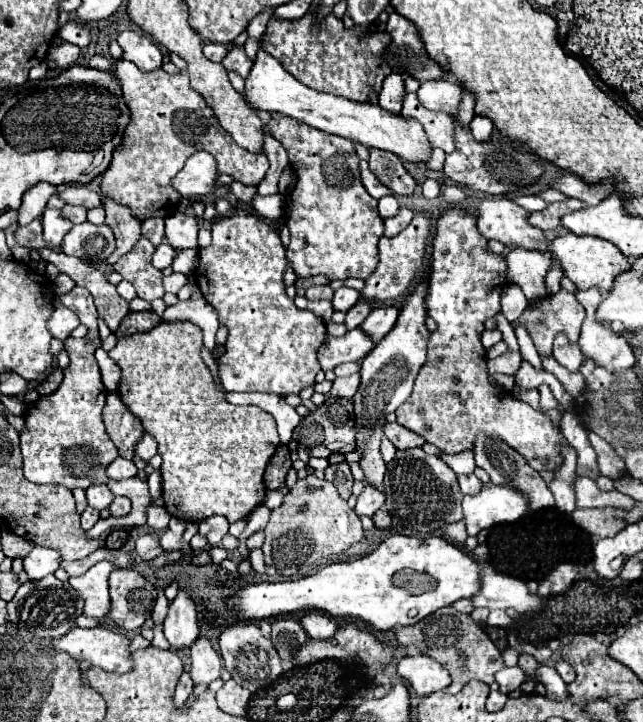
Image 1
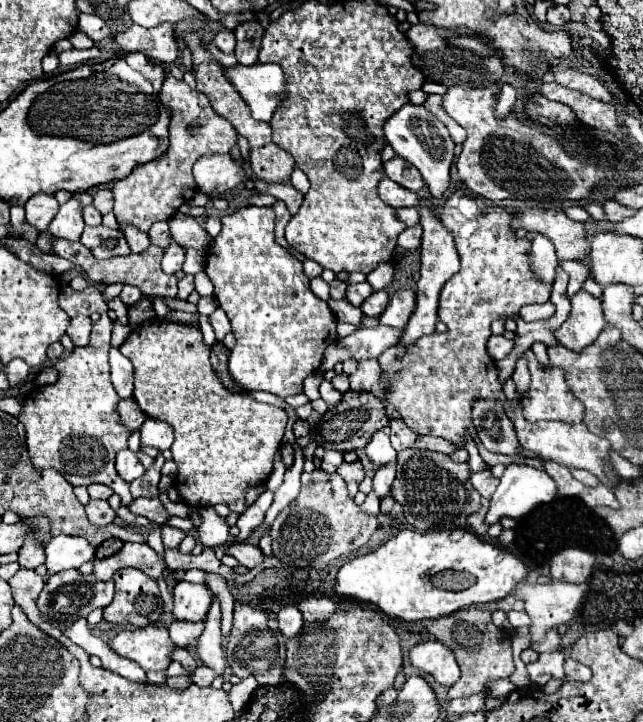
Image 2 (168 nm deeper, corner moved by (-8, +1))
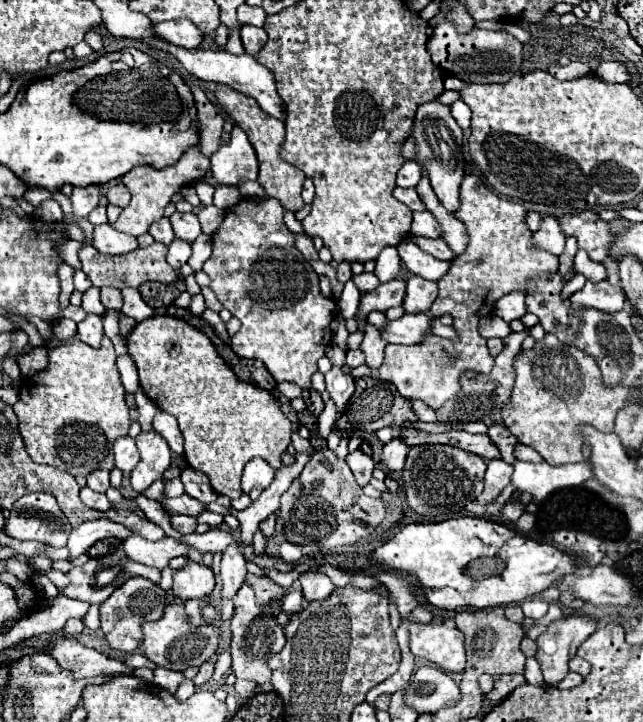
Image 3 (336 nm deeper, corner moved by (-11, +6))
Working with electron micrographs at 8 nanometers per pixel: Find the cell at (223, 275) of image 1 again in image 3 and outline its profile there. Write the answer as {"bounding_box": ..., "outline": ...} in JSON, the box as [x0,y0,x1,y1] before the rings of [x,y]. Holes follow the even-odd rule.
{"bounding_box":[202,198,336,388],"outline":[[[244,198],[240,204],[230,208],[220,230],[212,236],[212,256],[204,262],[202,270],[212,278],[212,290],[222,306],[242,322],[236,336],[232,336],[234,354],[264,362],[276,382],[292,382],[300,388],[310,388],[310,378],[318,370],[316,362],[324,356],[326,346],[332,342],[330,322],[336,316],[336,302],[322,296],[318,288],[318,274],[304,256],[296,252],[292,232],[282,220],[282,204],[276,198]]]}

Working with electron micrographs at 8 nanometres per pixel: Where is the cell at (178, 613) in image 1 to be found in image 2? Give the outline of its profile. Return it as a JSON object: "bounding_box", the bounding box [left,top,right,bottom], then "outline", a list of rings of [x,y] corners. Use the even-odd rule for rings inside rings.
{"bounding_box":[173,581,213,623],"outline":[[[177,581],[173,591],[173,603],[175,603],[173,615],[175,619],[197,623],[205,619],[211,601],[213,601],[213,593],[205,585]]]}

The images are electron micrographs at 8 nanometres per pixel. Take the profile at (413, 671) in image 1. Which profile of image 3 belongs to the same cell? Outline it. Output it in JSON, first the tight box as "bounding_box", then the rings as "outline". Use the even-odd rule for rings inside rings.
{"bounding_box":[410,624,464,672],"outline":[[[410,624],[410,650],[446,672],[464,672],[464,636],[446,624]]]}

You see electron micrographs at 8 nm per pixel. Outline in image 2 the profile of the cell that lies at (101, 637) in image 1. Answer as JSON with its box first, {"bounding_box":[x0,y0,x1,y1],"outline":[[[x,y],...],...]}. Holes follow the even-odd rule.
{"bounding_box":[109,625,177,671],"outline":[[[165,625],[121,631],[111,639],[109,647],[127,659],[133,659],[143,671],[165,671],[173,661],[171,653],[177,649]]]}

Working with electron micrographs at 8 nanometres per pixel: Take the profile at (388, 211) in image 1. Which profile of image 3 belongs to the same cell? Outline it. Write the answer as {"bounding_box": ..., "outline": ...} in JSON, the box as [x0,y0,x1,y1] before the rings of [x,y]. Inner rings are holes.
{"bounding_box":[410,210,440,236],"outline":[[[422,210],[422,212],[414,212],[410,234],[412,236],[440,236],[440,228],[436,224],[436,218],[428,210]]]}

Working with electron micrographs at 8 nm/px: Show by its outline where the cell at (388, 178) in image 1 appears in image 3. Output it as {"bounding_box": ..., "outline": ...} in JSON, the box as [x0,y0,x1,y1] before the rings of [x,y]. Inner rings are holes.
{"bounding_box":[398,160,422,188],"outline":[[[408,160],[402,164],[402,168],[398,170],[398,186],[402,188],[414,188],[422,178],[422,170],[414,160]]]}

